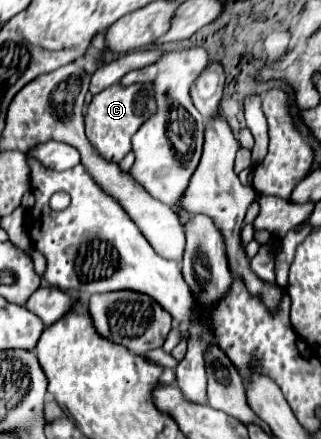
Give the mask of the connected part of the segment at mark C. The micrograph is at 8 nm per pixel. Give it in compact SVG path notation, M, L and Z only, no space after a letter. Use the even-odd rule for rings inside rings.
M114 83L92 97L86 109L86 135L104 159L118 163L130 153L132 135L152 117L152 113L156 113L156 97L152 91L152 83L134 83L130 87Z

